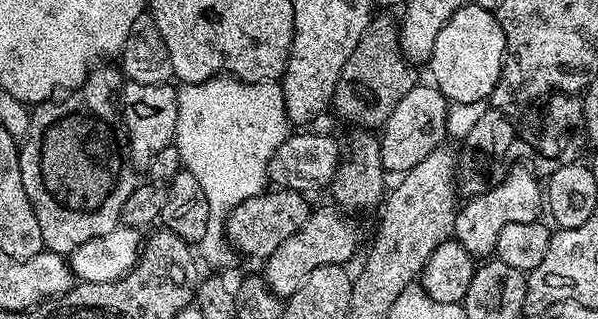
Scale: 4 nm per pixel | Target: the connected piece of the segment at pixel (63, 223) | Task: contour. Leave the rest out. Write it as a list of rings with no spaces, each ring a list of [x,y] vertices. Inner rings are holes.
[[[101,63],[89,70],[85,76],[85,82],[78,89],[66,92],[60,99],[50,99],[41,102],[40,105],[32,106],[29,114],[29,129],[25,137],[20,142],[19,167],[23,175],[23,191],[27,191],[27,199],[35,211],[35,219],[39,219],[39,231],[43,231],[43,243],[45,249],[51,253],[70,255],[77,247],[87,243],[91,239],[99,239],[99,235],[107,235],[107,231],[115,231],[121,224],[121,212],[123,203],[127,203],[127,195],[139,184],[138,170],[134,169],[133,161],[129,158],[129,137],[125,133],[125,122],[121,120],[121,87],[123,84],[123,74],[120,68],[113,69],[109,63]]]

